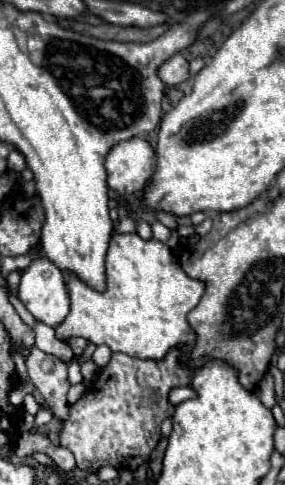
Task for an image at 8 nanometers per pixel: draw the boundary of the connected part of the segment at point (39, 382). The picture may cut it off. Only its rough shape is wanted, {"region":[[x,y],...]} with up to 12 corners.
{"region":[[33,347],[31,383],[53,417],[69,415],[67,365]]}

